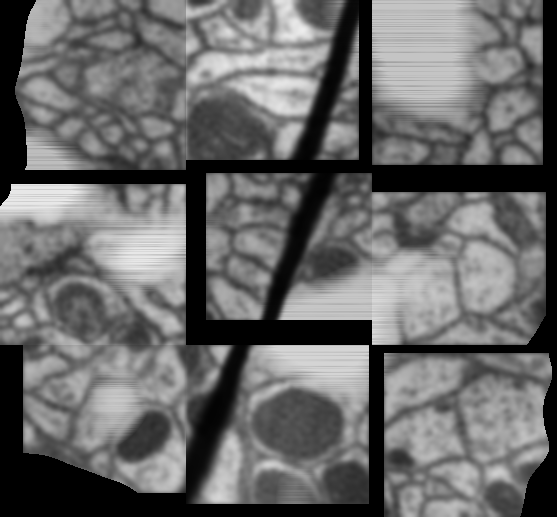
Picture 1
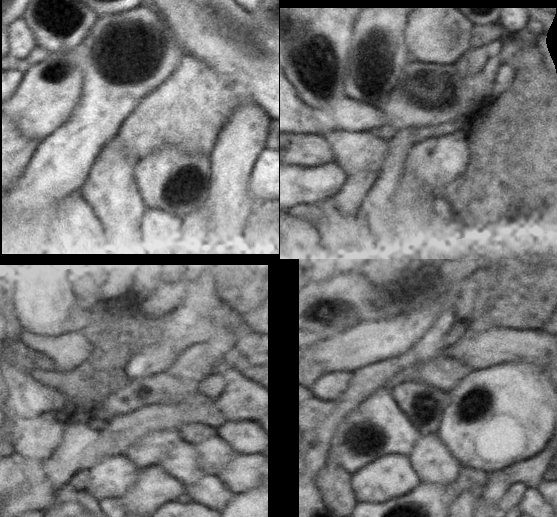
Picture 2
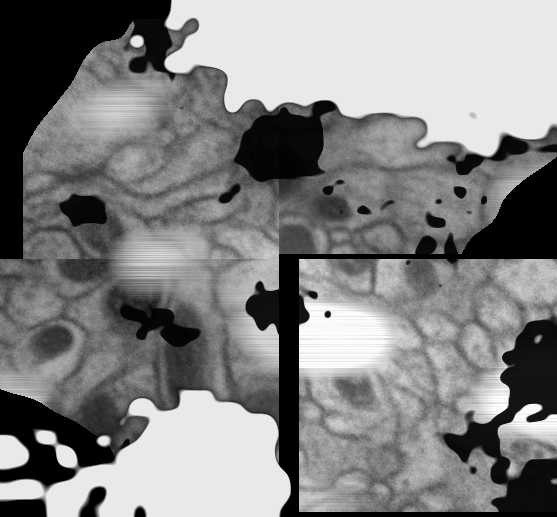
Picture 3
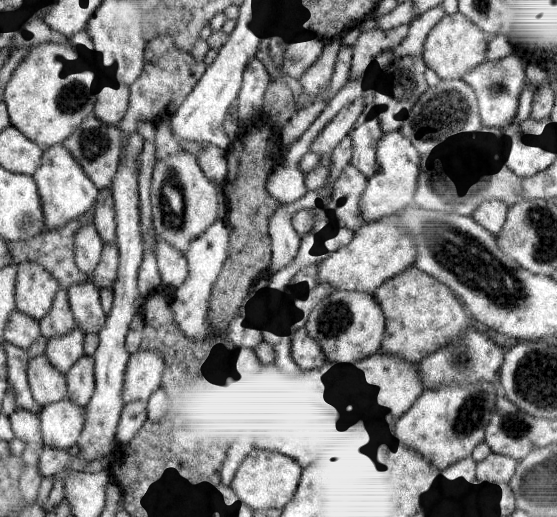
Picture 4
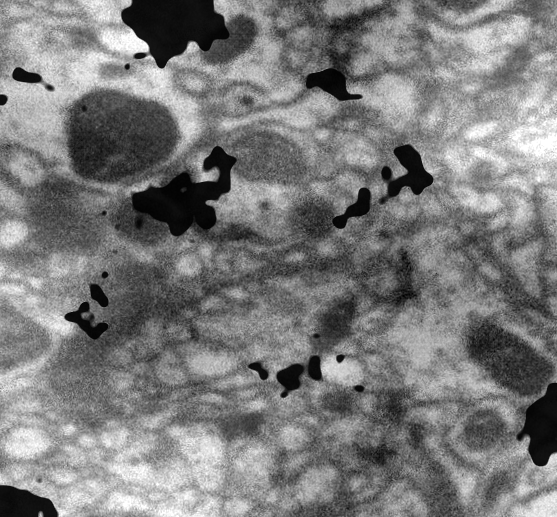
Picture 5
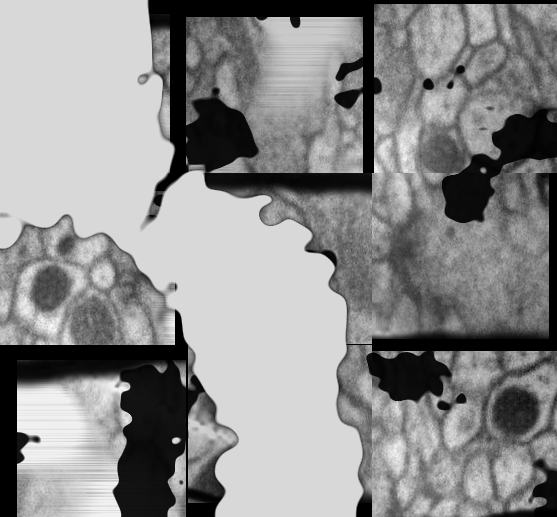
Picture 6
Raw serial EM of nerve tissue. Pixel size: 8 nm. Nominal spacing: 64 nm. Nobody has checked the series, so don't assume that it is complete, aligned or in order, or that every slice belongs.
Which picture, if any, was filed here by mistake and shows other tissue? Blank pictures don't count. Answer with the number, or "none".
5

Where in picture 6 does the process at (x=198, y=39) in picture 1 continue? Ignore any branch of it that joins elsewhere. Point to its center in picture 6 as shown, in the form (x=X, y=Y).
(x=439, y=31)

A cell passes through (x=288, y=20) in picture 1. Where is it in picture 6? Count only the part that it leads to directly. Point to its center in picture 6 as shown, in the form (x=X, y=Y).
(x=477, y=368)

